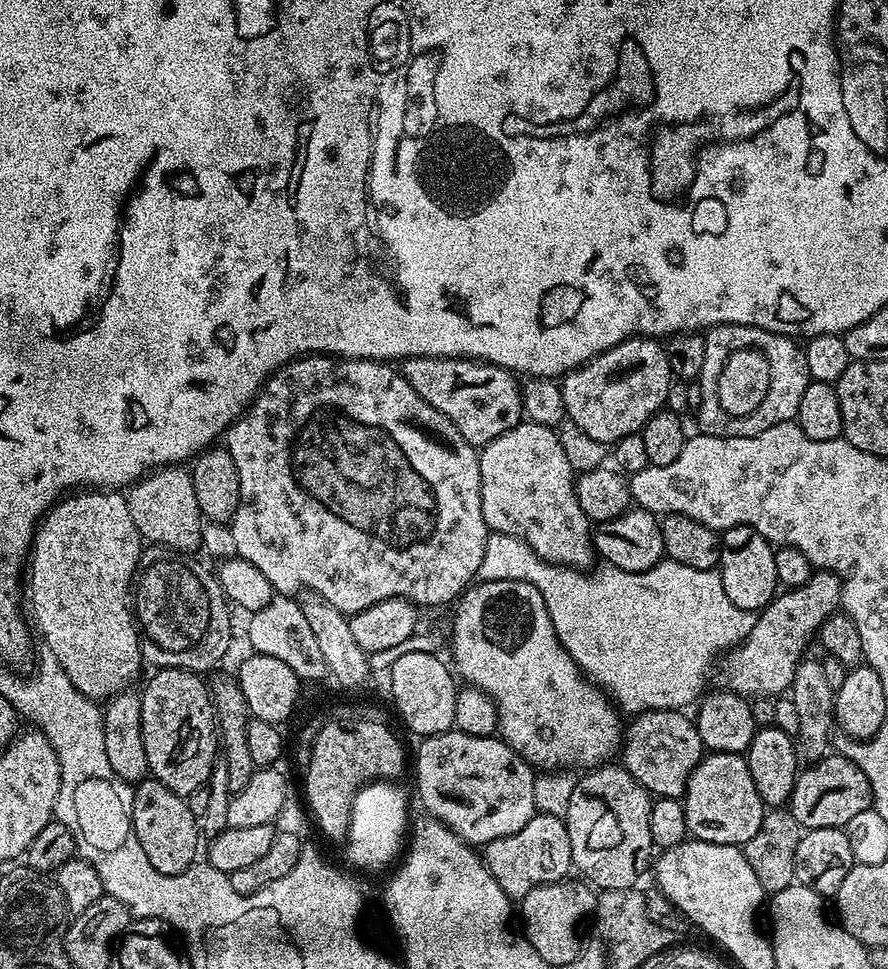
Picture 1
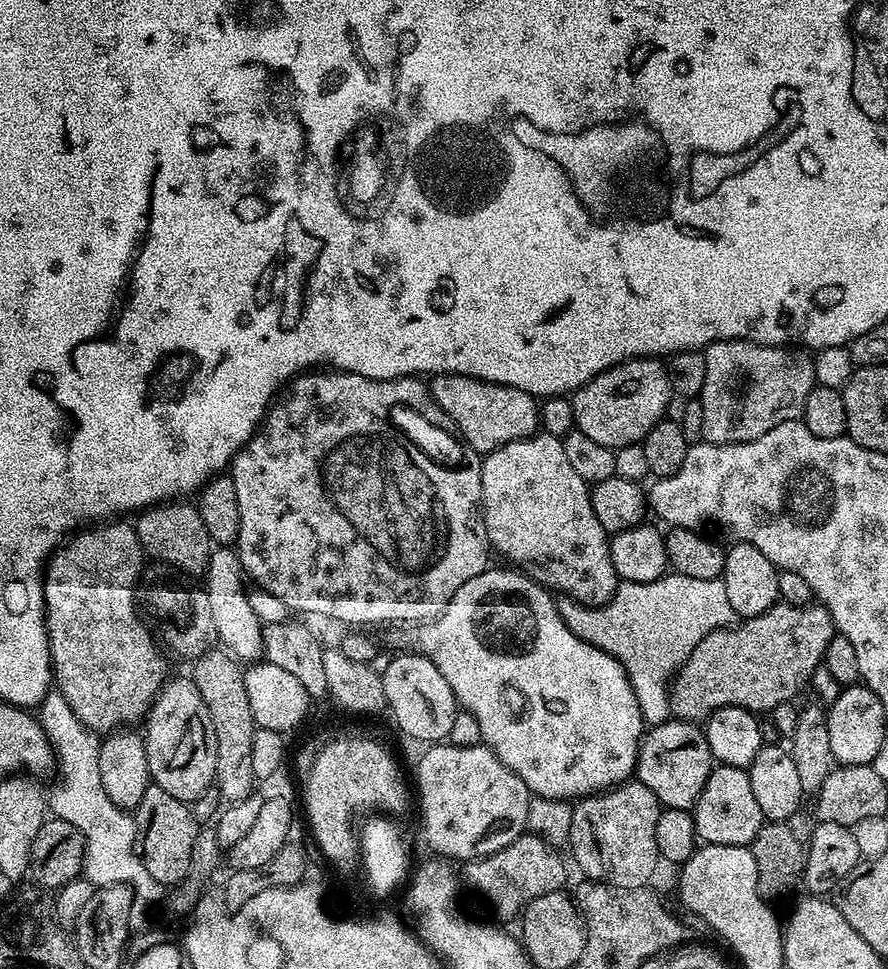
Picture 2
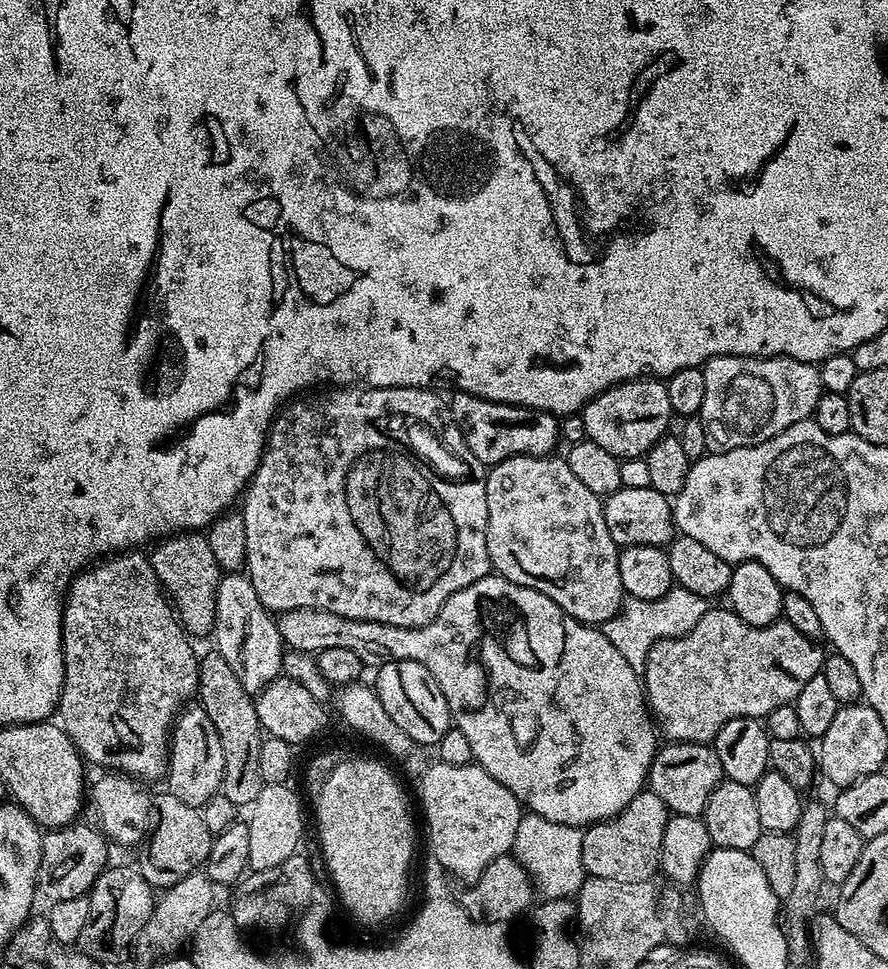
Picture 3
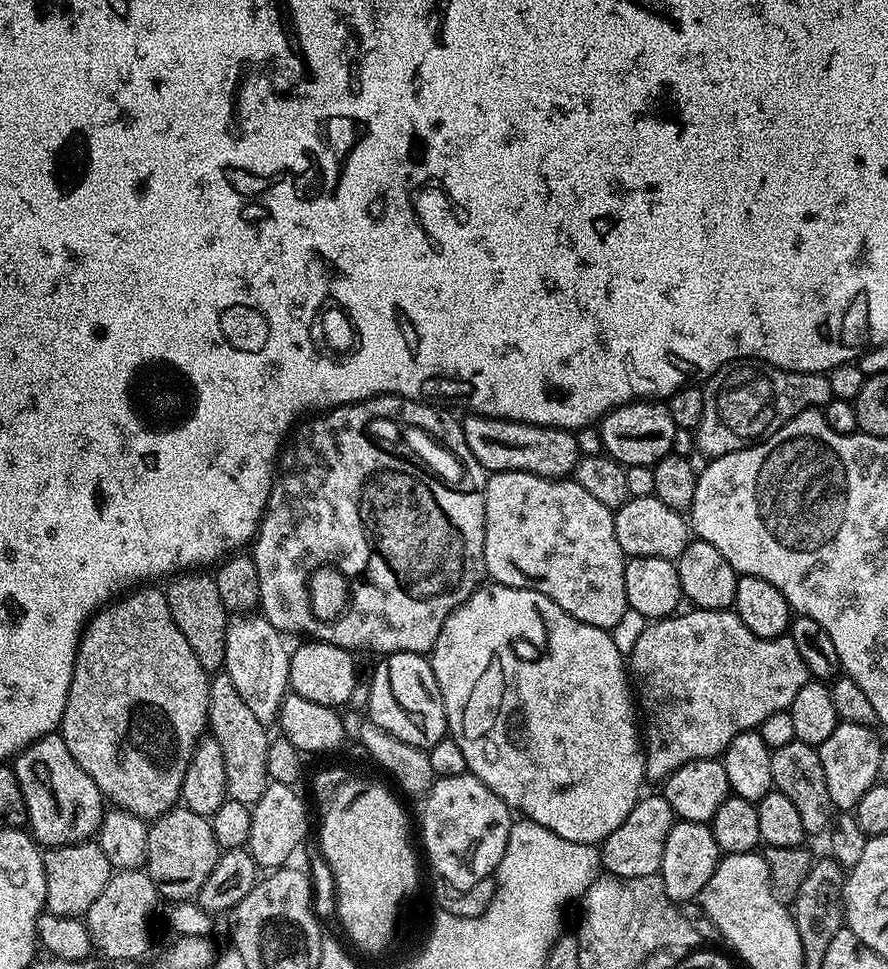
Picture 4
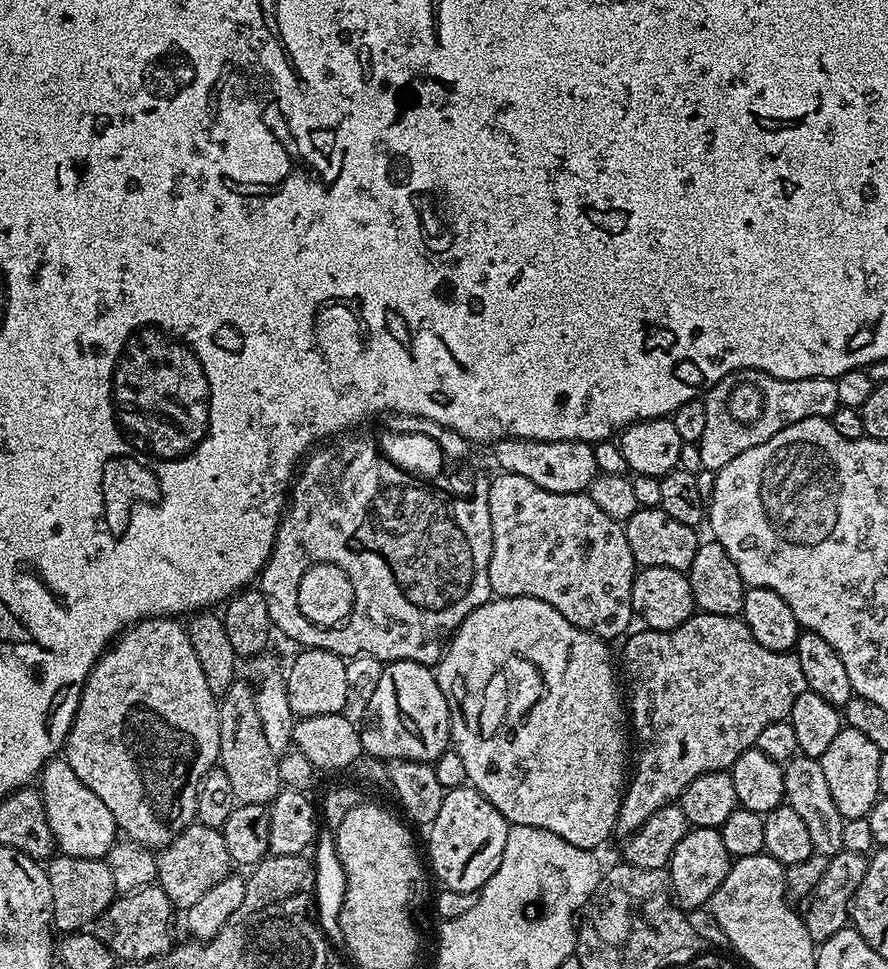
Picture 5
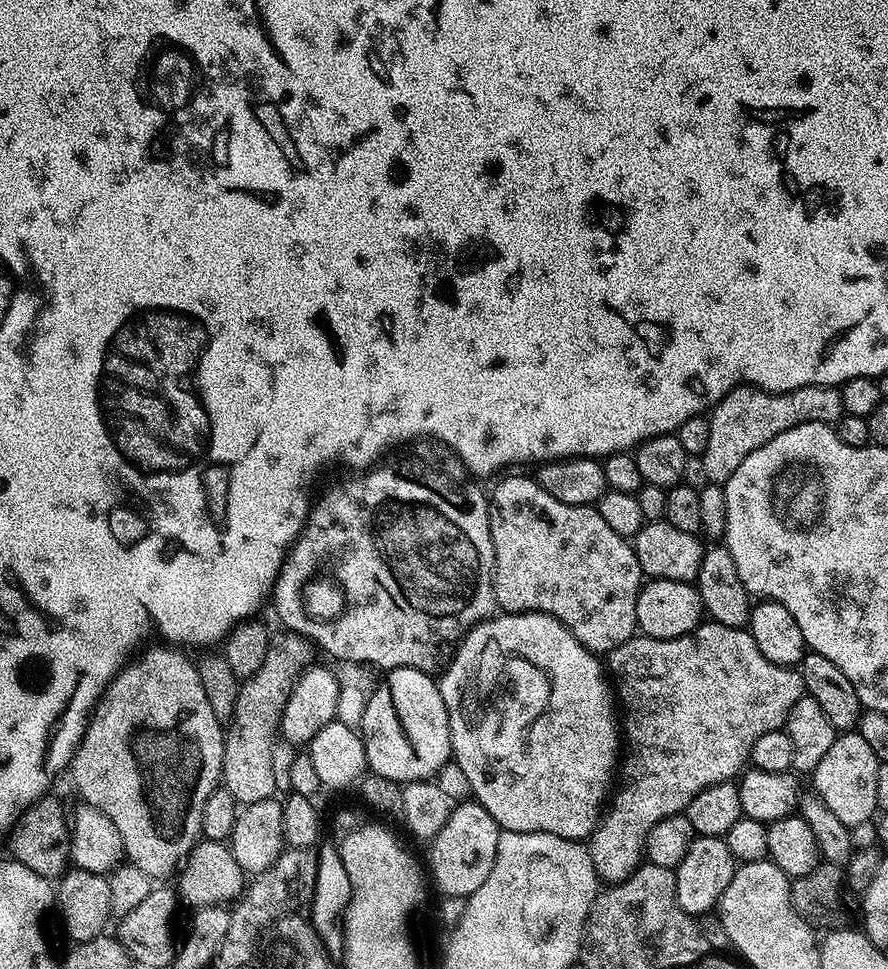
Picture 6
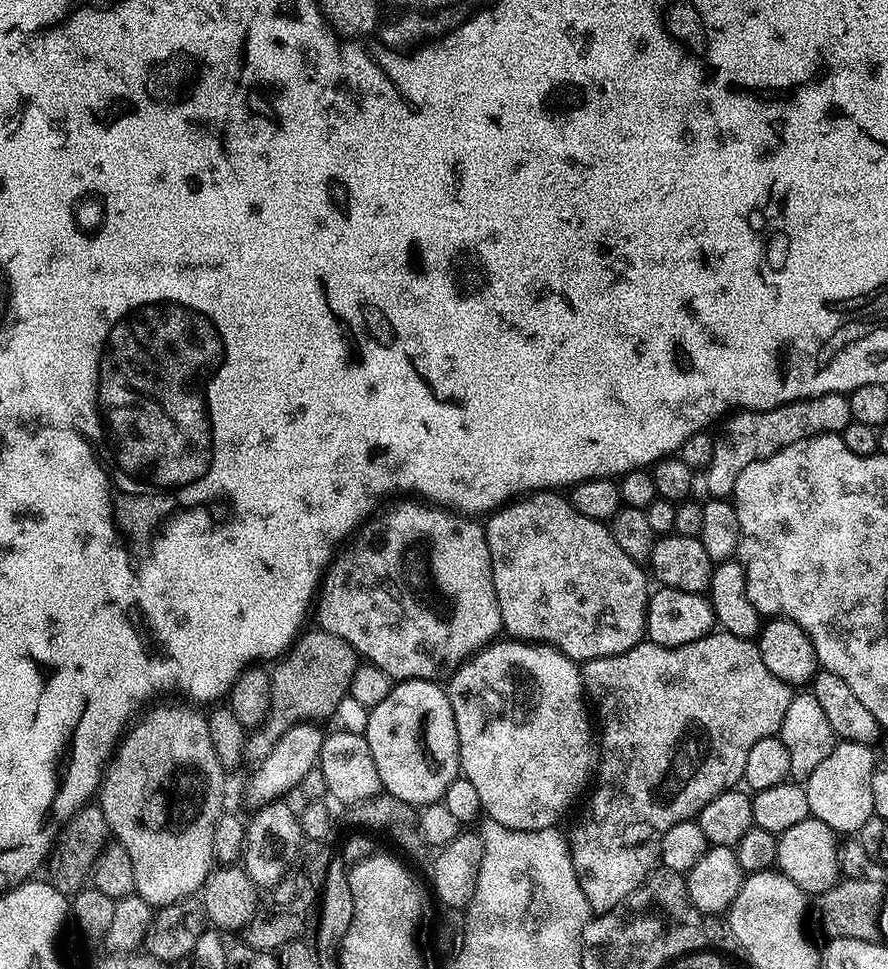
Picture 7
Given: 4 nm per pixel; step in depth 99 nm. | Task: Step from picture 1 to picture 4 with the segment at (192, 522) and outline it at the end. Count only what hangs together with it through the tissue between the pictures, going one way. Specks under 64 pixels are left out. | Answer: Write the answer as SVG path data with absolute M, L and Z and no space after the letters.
M192 570L182 572L175 575L168 583L168 588L165 589L167 604L171 608L171 616L174 618L176 625L186 640L190 643L190 648L194 651L198 662L201 662L204 670L210 674L217 673L224 665L226 654L226 638L227 626L230 619L230 613L222 602L221 595L218 592L215 577L213 575L204 574L202 570Z

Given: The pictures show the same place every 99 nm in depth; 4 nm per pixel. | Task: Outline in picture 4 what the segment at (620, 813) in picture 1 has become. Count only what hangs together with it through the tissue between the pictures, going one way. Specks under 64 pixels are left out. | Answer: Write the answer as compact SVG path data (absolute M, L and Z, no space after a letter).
M663 794L648 795L641 795L634 810L630 810L626 822L622 822L622 826L618 826L618 830L614 830L614 834L610 834L603 844L599 845L600 863L605 873L623 880L646 878L659 873L662 866L662 850L666 850L666 838L669 837L678 817Z

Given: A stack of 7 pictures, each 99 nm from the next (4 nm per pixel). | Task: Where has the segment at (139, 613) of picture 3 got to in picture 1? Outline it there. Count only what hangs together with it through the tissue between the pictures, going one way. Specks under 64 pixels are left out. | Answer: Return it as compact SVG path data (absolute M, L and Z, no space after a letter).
M80 490L75 494L65 495L57 500L54 507L49 508L44 513L43 520L40 521L36 535L34 537L34 547L30 552L30 576L32 572L32 612L36 615L36 628L44 635L43 643L52 651L54 658L66 672L66 678L78 686L78 690L84 696L97 702L107 701L109 698L117 696L125 691L128 684L140 672L142 657L140 645L142 637L138 631L138 625L134 619L133 609L130 607L130 589L134 584L134 577L138 572L138 565L142 555L142 539L138 530L134 526L134 521L130 518L130 510L127 508L127 495L120 490Z

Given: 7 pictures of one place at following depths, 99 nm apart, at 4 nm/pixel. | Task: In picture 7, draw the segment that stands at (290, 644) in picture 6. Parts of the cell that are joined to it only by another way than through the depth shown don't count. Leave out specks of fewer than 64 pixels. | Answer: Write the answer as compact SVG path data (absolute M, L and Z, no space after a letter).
M323 630L316 632L301 631L293 640L292 645L282 656L275 661L270 675L270 702L268 715L261 721L258 727L247 737L247 755L253 756L256 762L265 760L270 754L274 743L274 734L288 728L291 724L297 724L305 718L320 718L316 716L337 715L338 709L343 705L345 697L349 695L349 688L354 681L356 670L360 665L360 658L355 648L351 648L342 638Z

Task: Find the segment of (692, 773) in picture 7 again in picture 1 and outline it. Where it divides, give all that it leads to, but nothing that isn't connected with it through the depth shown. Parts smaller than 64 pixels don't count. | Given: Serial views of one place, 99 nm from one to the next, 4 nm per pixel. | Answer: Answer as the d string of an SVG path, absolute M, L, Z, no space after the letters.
M816 570L806 586L781 591L773 598L757 615L747 638L727 653L723 687L745 698L776 698L787 693L792 687L794 670L805 659L808 643L817 639L820 628L840 608L841 583L836 573Z

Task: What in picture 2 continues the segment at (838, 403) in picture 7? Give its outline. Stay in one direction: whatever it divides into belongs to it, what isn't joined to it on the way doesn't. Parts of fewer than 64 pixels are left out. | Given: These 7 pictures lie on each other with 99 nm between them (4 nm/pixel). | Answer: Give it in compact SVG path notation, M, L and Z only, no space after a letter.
M715 340L703 353L706 382L699 398L703 409L703 439L707 443L750 442L774 430L774 426L803 417L806 398L816 384L811 355L788 346L756 344L752 340Z

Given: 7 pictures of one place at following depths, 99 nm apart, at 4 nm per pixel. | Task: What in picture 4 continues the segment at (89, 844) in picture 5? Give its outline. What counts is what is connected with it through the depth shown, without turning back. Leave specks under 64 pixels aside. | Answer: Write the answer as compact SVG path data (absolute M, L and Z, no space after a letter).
M59 734L44 736L25 748L15 757L14 771L24 795L26 824L37 844L45 849L60 848L63 844L91 841L99 833L106 797L94 778L74 762L74 754L66 750Z

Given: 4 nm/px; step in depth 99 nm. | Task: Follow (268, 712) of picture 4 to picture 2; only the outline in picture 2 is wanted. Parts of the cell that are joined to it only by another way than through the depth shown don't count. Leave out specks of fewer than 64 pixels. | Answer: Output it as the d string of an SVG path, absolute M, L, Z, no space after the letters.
M230 546L213 549L208 567L204 571L204 589L210 599L211 614L221 645L239 661L256 662L263 657L263 624L250 606L246 574L241 566L239 553Z

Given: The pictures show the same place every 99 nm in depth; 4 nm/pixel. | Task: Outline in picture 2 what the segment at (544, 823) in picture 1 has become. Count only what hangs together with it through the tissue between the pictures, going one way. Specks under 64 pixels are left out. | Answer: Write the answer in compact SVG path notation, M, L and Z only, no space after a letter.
M525 834L510 842L510 846L502 846L502 850L471 861L467 865L468 880L492 903L498 915L519 917L534 898L542 898L542 894L558 892L565 887L568 868L556 852L559 851L541 836Z

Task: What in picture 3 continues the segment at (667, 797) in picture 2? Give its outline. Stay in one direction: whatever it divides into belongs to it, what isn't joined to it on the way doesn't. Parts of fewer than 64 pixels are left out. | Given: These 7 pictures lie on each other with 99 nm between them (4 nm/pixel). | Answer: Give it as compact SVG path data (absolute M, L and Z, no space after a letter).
M668 742L657 747L656 757L648 771L647 787L658 794L658 798L662 798L669 813L703 817L710 794L714 794L723 779L722 762L718 762L718 754L711 743Z

